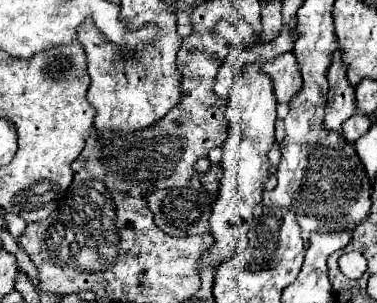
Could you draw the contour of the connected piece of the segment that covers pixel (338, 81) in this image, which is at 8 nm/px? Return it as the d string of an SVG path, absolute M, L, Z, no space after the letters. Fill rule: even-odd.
M334 51L332 65L326 75L330 83L330 91L328 91L324 129L342 135L342 123L356 113L356 105L354 105L354 87L348 85L340 55L342 55L340 51Z

